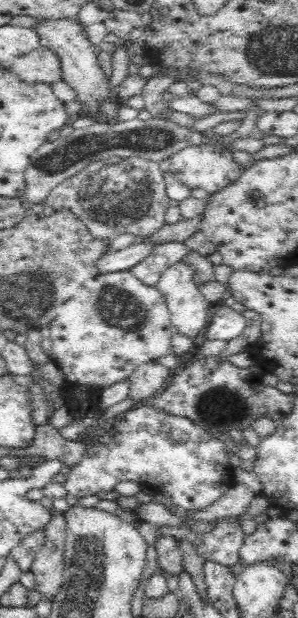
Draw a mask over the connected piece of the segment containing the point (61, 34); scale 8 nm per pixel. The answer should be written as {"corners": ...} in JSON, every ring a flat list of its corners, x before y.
{"corners":[[40,20,40,24,35,28,35,30,38,33,38,36,40,37,40,44,43,47,48,47,49,49,52,49,58,56,61,62,61,69,62,69,62,79,66,80,66,82,68,82,68,84,70,84,70,86,72,86,72,88,74,88,74,90,76,90,76,92,78,92,78,102,80,103,85,103,87,105,87,110,84,112,84,114,80,114,80,115,85,115,86,117,90,117,90,118,95,118,100,120,104,120,104,118,100,115,100,112,98,112,98,103,100,103,100,101,107,101,107,97,108,97,108,92,109,92,109,82,108,84,106,83,104,76,102,75,103,73,101,72,101,70,99,69,98,65,97,65,97,51,94,49,94,46,92,46,92,43,90,43,89,39,86,38,86,33,84,32,84,28,82,28,82,26,80,26,80,24,78,24,78,21,72,21,72,20,57,20,54,22,44,22,42,20]]}

